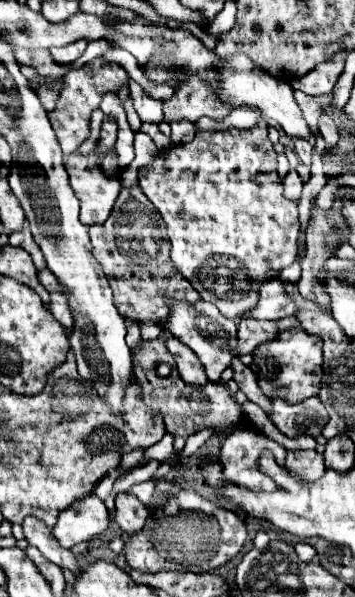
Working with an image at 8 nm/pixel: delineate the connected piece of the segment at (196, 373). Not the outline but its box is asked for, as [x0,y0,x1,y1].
[166,338,208,386]

